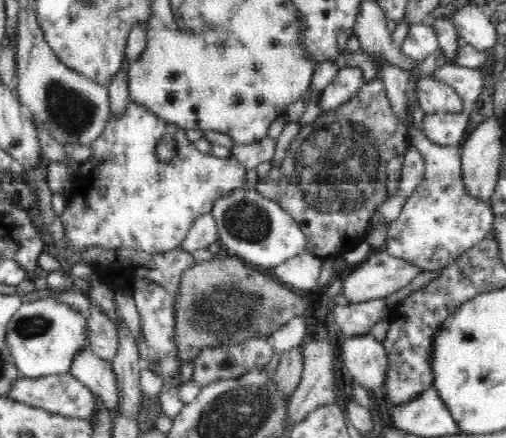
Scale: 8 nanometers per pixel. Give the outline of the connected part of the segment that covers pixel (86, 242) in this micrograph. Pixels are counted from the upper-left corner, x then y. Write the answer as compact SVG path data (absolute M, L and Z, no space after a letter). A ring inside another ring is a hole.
M127 101L127 111L122 115L111 115L107 128L98 141L89 145L91 156L79 165L79 171L71 177L70 196L66 209L60 215L65 228L65 240L69 250L82 252L88 246L100 245L104 249L119 247L162 254L181 245L187 237L193 221L201 215L211 213L213 205L223 197L245 184L246 167L231 155L221 159L219 155L200 152L185 136L185 130L148 113L144 107ZM171 135L175 141L175 155L167 162L155 155L155 149L163 138Z

